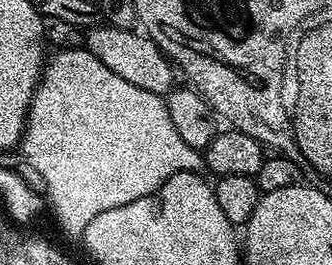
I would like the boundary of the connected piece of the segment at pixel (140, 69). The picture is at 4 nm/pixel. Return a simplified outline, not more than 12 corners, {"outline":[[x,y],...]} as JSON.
{"outline":[[94,25],[83,47],[111,73],[164,97],[174,64],[140,30]]}

